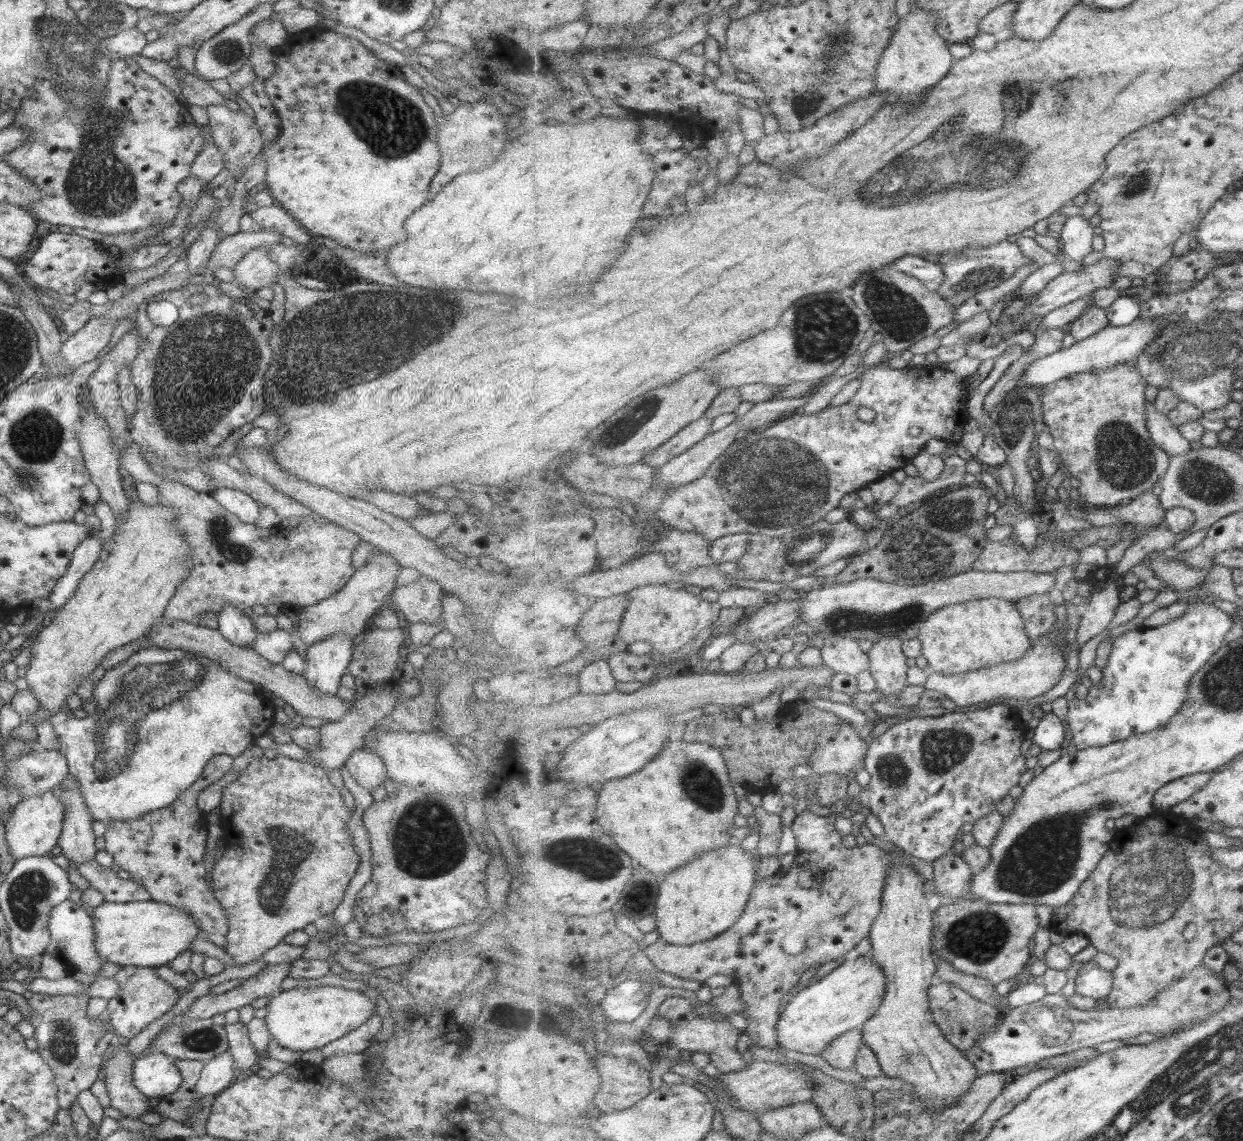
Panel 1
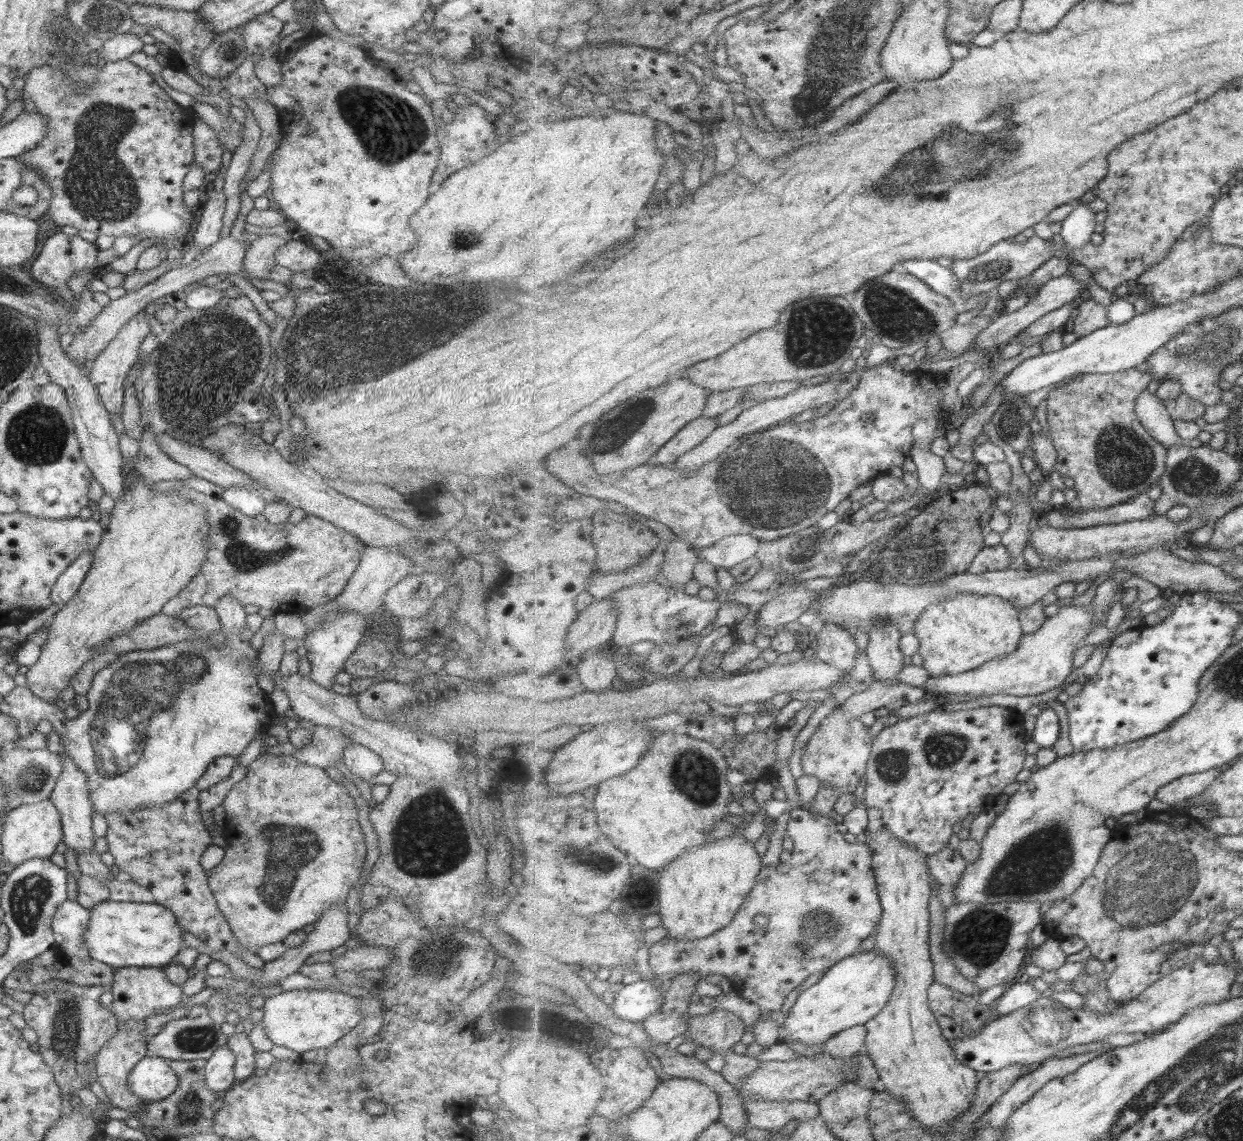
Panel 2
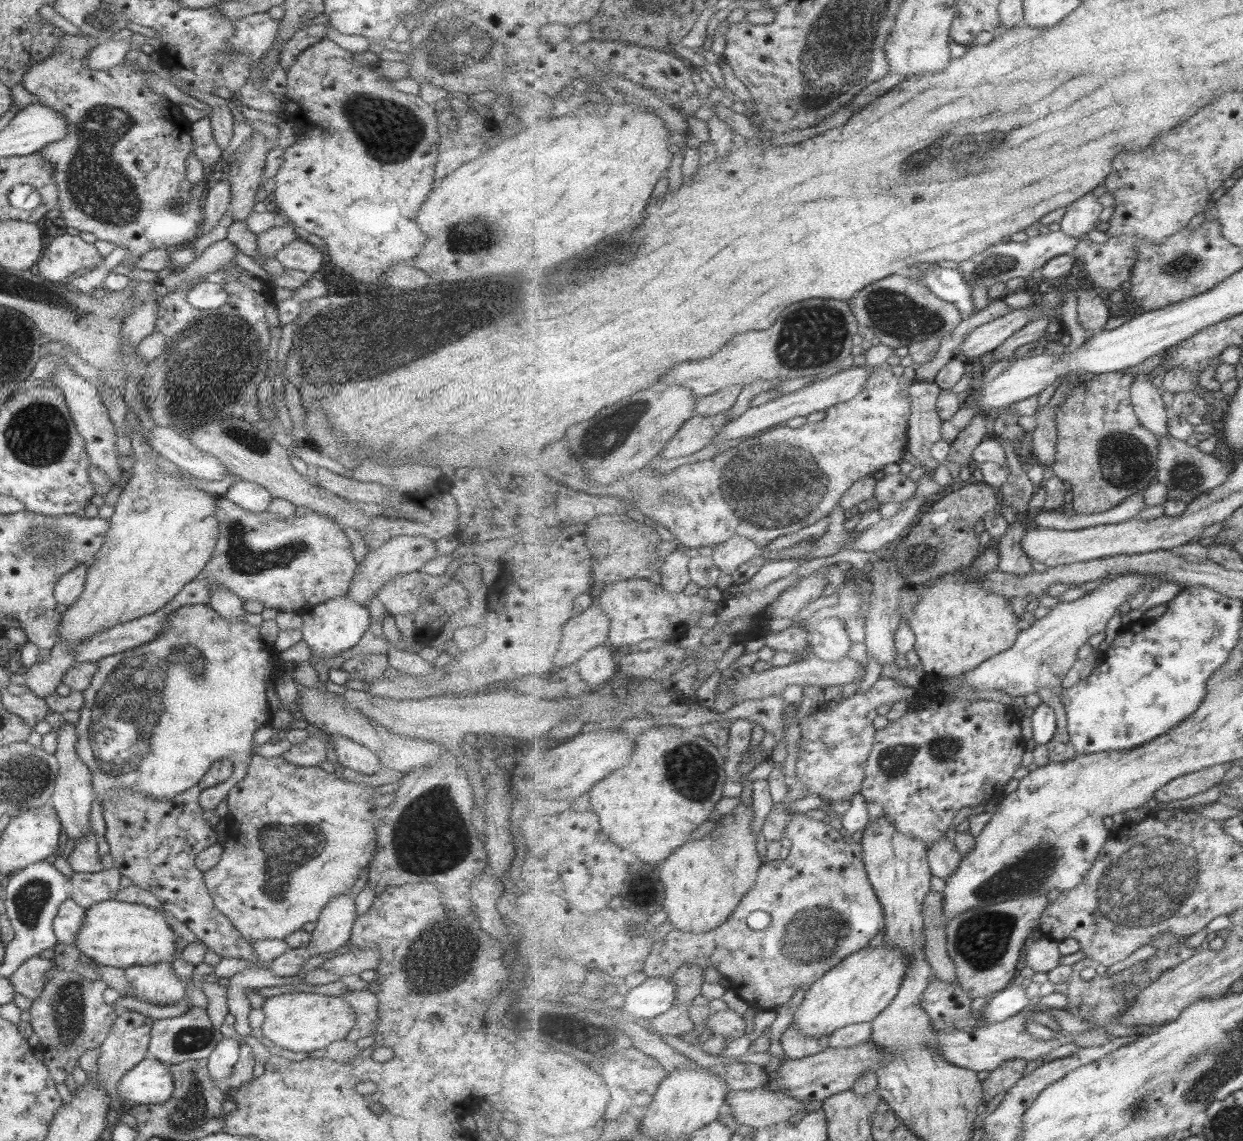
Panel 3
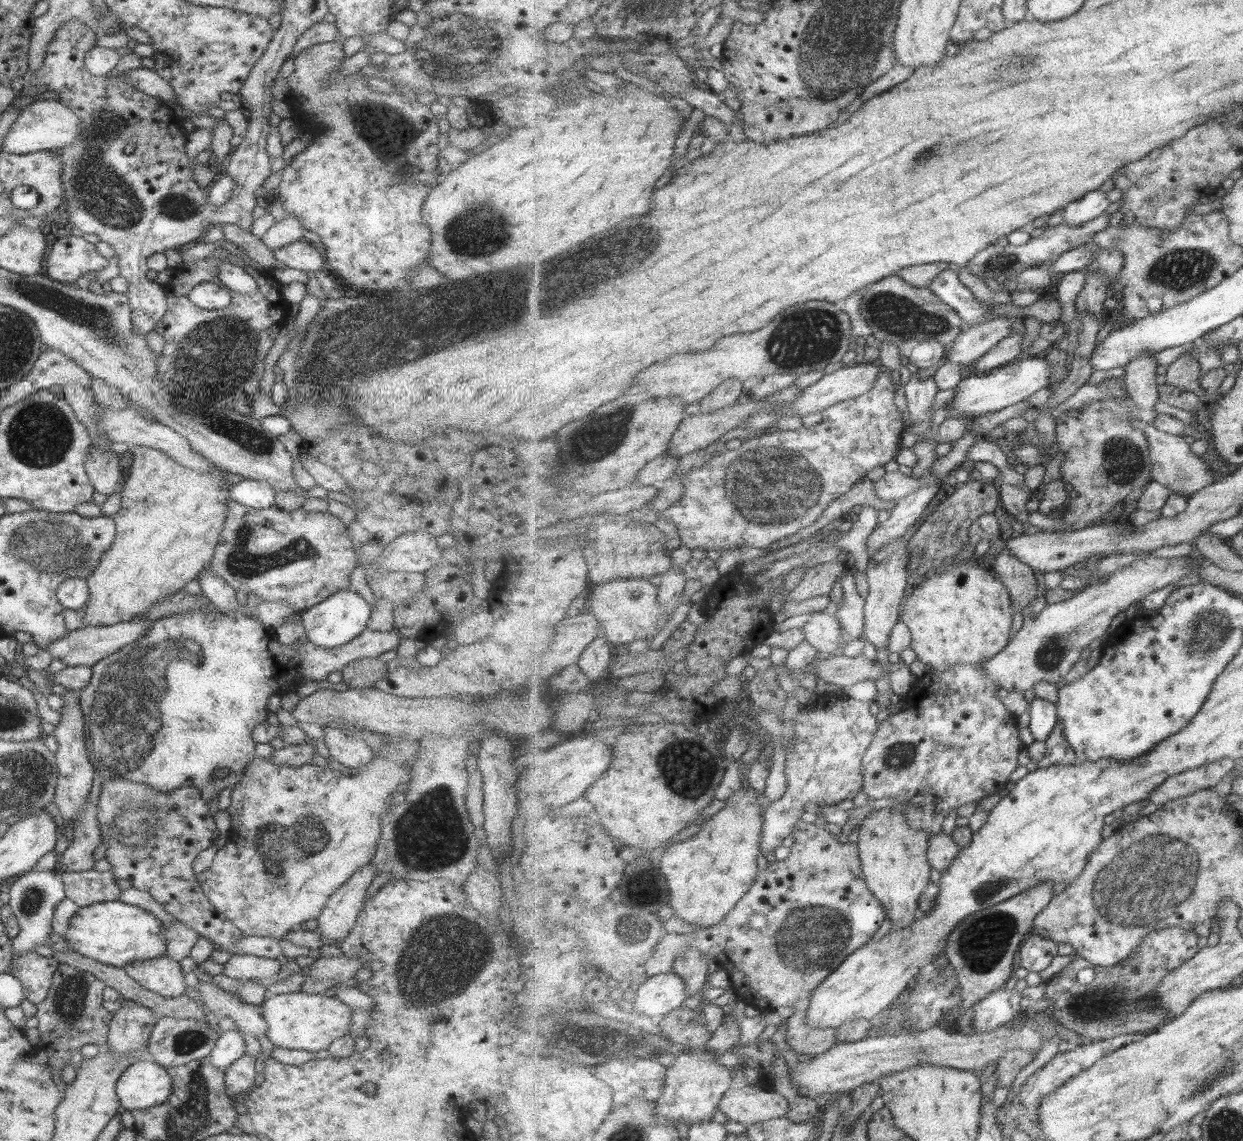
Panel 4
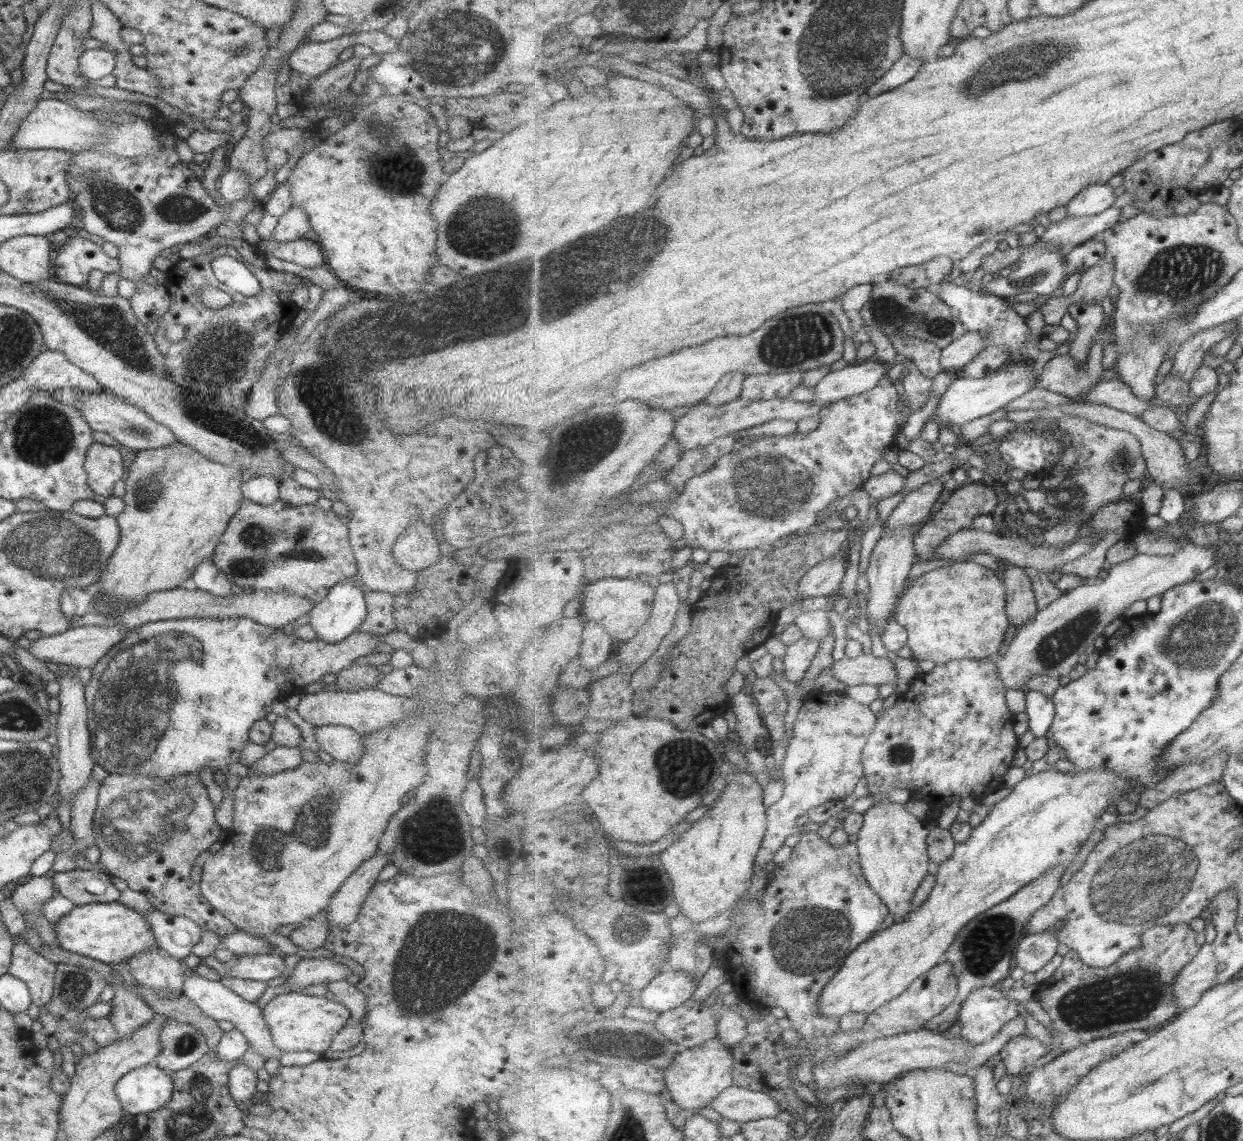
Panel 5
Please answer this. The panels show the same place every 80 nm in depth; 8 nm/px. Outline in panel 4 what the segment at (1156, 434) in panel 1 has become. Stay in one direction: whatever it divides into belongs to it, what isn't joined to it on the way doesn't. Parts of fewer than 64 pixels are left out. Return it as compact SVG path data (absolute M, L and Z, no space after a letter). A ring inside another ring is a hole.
M1155 353L1142 354L1123 368L1125 389L1129 398L1140 408L1137 416L1154 425L1154 420L1161 414L1155 410L1155 404L1161 401L1157 385Z

